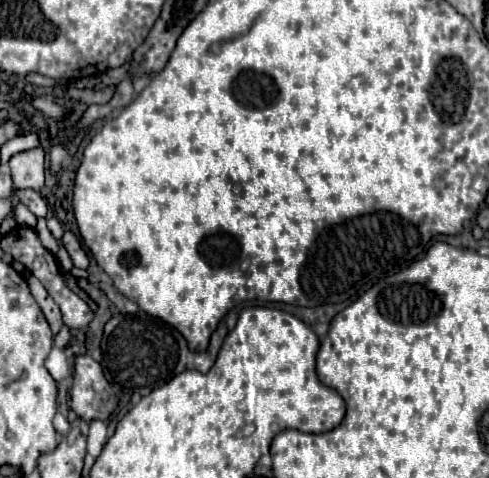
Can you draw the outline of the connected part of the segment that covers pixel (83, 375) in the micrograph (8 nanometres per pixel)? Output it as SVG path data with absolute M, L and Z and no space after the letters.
M91 355L75 357L75 379L71 387L71 409L85 421L109 419L117 407L117 397L103 375L101 365Z

